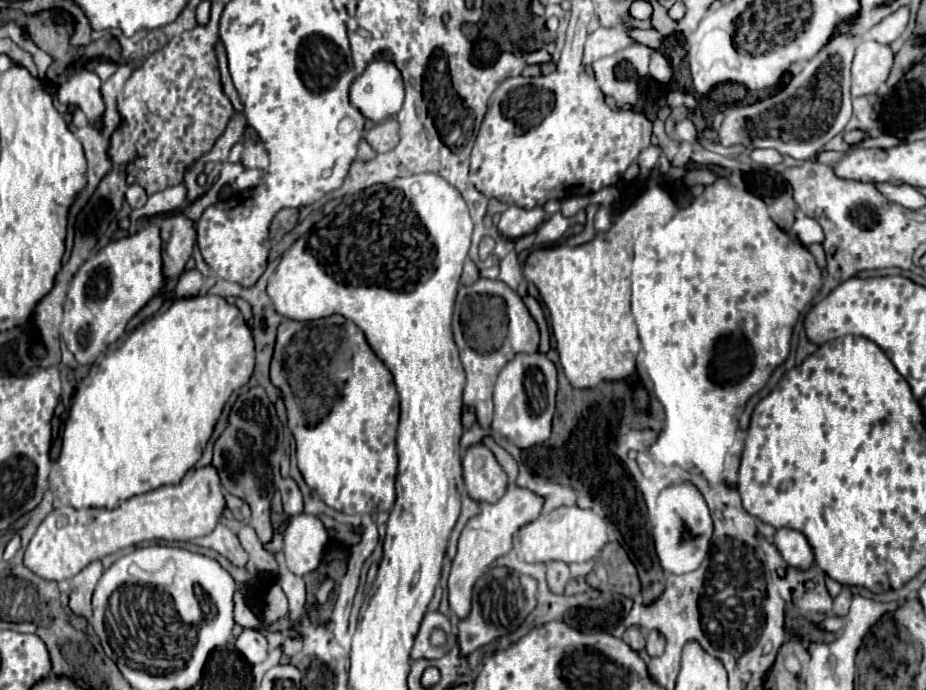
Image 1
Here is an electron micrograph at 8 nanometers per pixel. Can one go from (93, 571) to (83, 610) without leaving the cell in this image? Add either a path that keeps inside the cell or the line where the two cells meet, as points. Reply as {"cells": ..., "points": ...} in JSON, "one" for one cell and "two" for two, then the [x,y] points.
{"cells":"one","points":[[81,591]]}

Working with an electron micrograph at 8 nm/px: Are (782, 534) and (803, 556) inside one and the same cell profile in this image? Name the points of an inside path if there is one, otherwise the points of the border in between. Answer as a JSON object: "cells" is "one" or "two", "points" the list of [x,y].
{"cells":"one","points":[[800,541]]}

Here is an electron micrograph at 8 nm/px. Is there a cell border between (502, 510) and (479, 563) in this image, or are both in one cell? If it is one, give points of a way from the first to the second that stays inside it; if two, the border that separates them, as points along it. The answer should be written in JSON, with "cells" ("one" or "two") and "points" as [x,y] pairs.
{"cells":"one","points":[[501,532]]}

